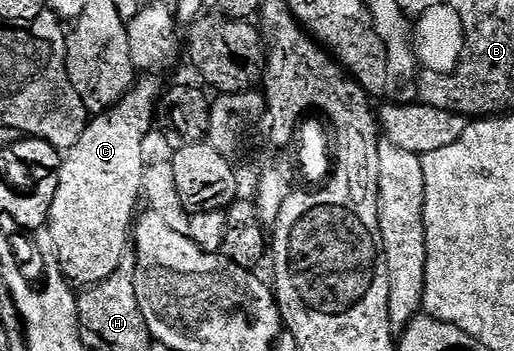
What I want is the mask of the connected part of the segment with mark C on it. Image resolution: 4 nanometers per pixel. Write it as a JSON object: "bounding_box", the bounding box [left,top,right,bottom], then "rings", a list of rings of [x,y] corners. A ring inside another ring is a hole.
{"bounding_box":[48,75,164,286],"rings":[[[139,75],[134,87],[131,88],[129,94],[124,97],[124,99],[113,104],[108,111],[97,113],[97,115],[87,123],[84,134],[80,134],[80,142],[76,142],[76,146],[65,149],[62,157],[62,165],[58,167],[56,173],[58,177],[58,185],[56,186],[56,194],[52,198],[52,206],[50,207],[48,233],[50,232],[50,240],[54,243],[51,244],[53,251],[58,253],[58,267],[61,268],[62,273],[66,275],[66,278],[70,281],[71,285],[89,286],[104,282],[104,278],[108,278],[118,269],[120,262],[127,256],[128,249],[131,247],[132,229],[135,227],[136,213],[139,211],[138,200],[140,204],[140,197],[142,196],[142,176],[146,173],[146,166],[148,163],[148,157],[146,157],[146,135],[149,134],[150,127],[155,127],[158,102],[164,91],[164,84],[161,84],[161,82],[154,76],[157,75]]]}

